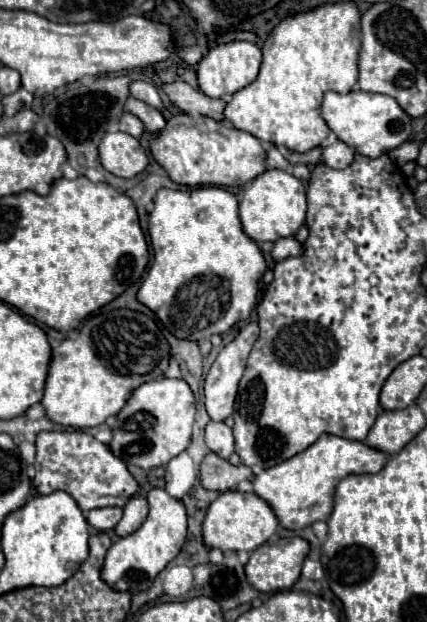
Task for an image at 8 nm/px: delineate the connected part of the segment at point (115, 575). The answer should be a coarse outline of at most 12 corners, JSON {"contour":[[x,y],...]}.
{"contour":[[153,488],[147,520],[111,544],[101,580],[149,590],[179,554],[187,512]]}

